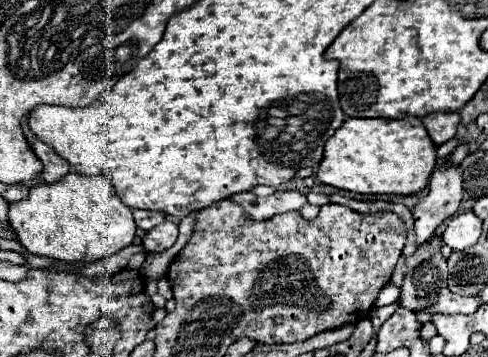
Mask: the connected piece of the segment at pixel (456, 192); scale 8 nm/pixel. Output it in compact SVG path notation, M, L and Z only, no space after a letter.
M443 160L431 174L429 194L415 206L415 232L417 244L423 244L435 228L459 210L463 198L463 170Z

